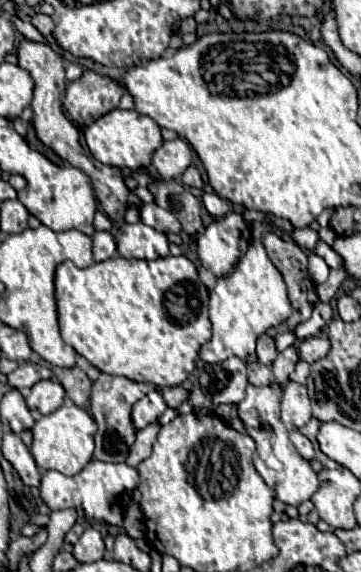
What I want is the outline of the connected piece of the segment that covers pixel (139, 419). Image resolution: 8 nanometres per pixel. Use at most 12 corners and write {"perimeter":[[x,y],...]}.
{"perimeter":[[150,389],[132,409],[132,423],[144,429],[166,411],[160,391]]}

